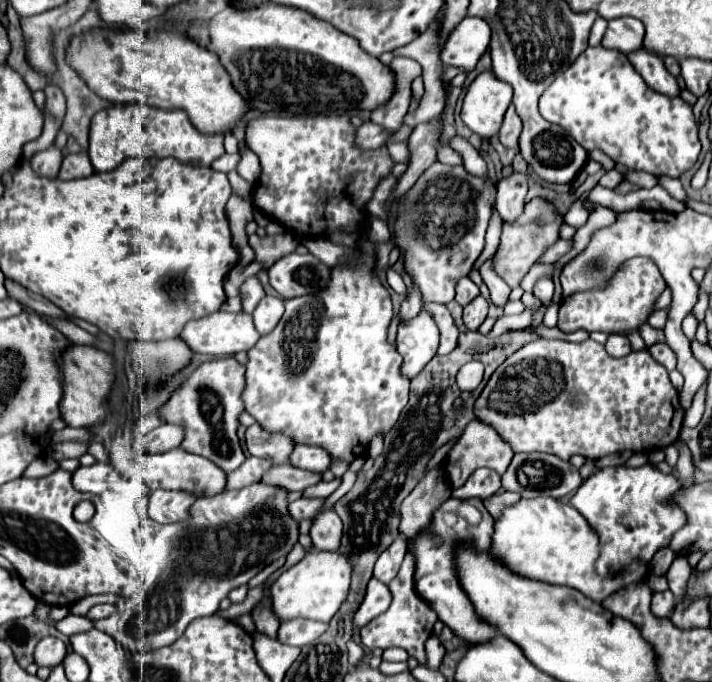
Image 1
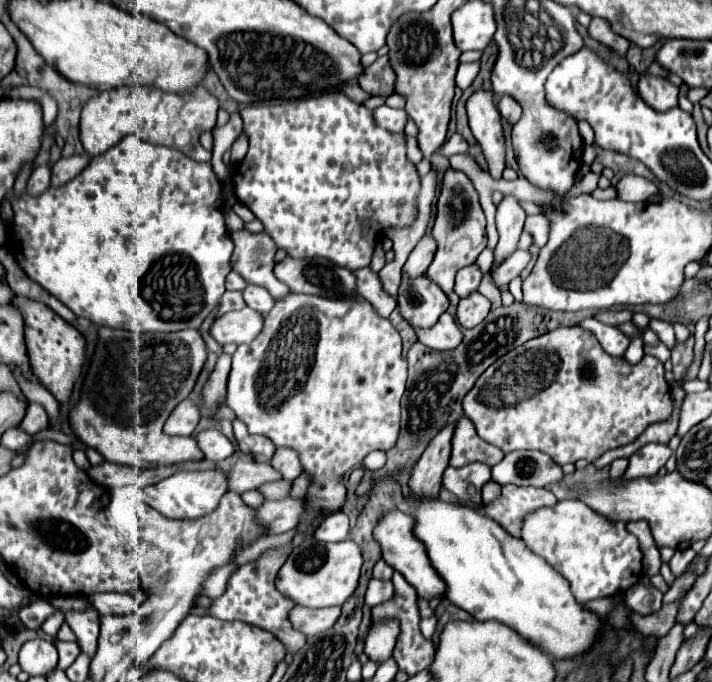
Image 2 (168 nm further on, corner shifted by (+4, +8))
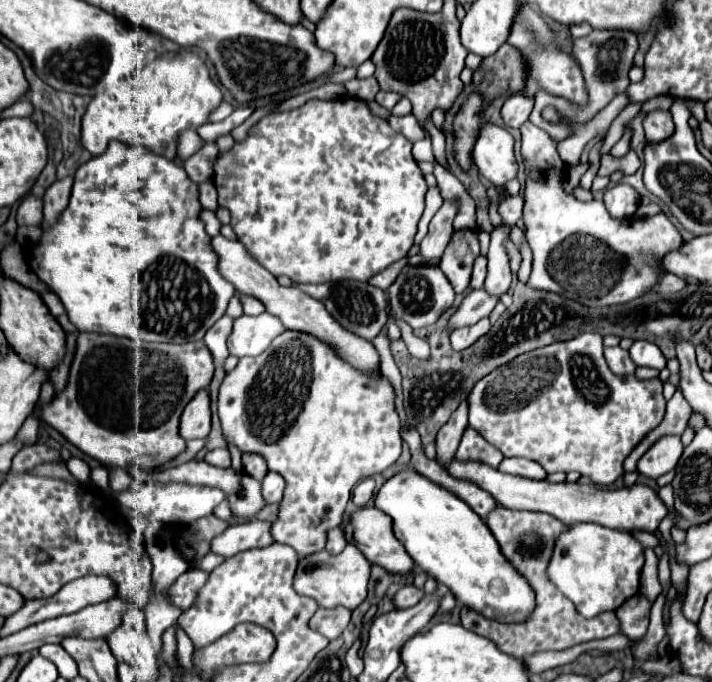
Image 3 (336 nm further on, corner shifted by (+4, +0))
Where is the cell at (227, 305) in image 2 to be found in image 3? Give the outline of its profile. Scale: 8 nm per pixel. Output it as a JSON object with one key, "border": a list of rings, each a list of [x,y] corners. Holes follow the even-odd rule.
{"border":[[[223,315],[207,333],[205,333],[205,345],[209,349],[209,353],[213,355],[213,361],[215,365],[223,365],[225,359],[229,357],[229,351],[227,351],[227,337],[231,333],[231,325],[233,325],[233,319],[229,315]]]}

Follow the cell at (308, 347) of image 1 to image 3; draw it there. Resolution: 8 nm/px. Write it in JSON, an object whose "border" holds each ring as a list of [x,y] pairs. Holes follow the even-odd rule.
{"border":[[[285,331],[283,335],[279,335],[271,347],[261,353],[259,357],[243,357],[239,359],[237,367],[227,373],[221,389],[219,389],[219,419],[221,419],[221,427],[223,427],[223,437],[227,443],[233,443],[241,453],[257,453],[267,461],[269,471],[279,473],[285,479],[285,495],[279,503],[279,511],[277,511],[277,519],[271,525],[271,533],[273,533],[273,541],[275,543],[283,543],[289,545],[297,551],[299,557],[309,557],[317,551],[321,551],[325,547],[325,537],[327,531],[341,525],[343,523],[343,513],[345,513],[345,505],[351,497],[351,489],[365,477],[371,477],[375,473],[383,473],[389,465],[393,465],[399,455],[401,455],[401,423],[399,423],[399,415],[395,411],[395,393],[389,385],[389,381],[385,377],[379,379],[369,379],[363,373],[359,373],[357,369],[353,369],[349,363],[345,363],[329,345],[325,345],[323,341],[305,335],[305,333],[295,333],[295,331]]]}

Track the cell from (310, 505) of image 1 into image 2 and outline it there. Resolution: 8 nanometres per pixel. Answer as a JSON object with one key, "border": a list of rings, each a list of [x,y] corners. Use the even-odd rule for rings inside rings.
{"border":[[[285,497],[277,501],[265,501],[257,511],[257,519],[269,527],[269,535],[277,535],[293,529],[301,519],[303,509],[303,499]]]}

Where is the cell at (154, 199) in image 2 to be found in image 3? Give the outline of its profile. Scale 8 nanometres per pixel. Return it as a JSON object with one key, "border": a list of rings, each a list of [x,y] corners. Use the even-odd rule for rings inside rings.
{"border":[[[111,141],[103,155],[91,157],[87,163],[83,163],[77,169],[77,173],[73,177],[73,191],[71,191],[71,201],[69,201],[67,209],[63,211],[59,221],[53,225],[53,229],[43,233],[39,245],[31,251],[29,263],[31,263],[31,269],[37,273],[37,277],[41,281],[45,281],[59,295],[59,299],[63,301],[63,305],[67,309],[71,323],[79,331],[97,331],[97,333],[109,333],[109,335],[117,335],[117,337],[129,337],[133,341],[157,341],[157,343],[201,341],[203,335],[215,325],[215,321],[225,315],[227,303],[235,295],[235,289],[217,271],[217,255],[211,251],[211,245],[209,245],[211,237],[205,233],[203,223],[199,221],[199,211],[201,211],[201,203],[199,203],[197,183],[193,183],[187,177],[183,167],[175,165],[173,161],[169,161],[161,155],[151,153],[149,149]]]}

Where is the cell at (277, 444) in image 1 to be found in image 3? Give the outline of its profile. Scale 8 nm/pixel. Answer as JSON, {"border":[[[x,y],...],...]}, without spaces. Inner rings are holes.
{"border":[[[245,453],[245,455],[241,457],[241,461],[243,461],[243,471],[245,471],[247,475],[251,475],[253,479],[261,481],[261,479],[267,475],[267,463],[265,463],[265,459],[261,459],[259,455],[255,455],[255,453]]]}

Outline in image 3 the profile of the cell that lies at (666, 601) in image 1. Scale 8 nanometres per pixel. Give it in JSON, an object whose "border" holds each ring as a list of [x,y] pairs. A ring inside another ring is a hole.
{"border":[[[641,593],[625,601],[625,605],[621,605],[615,611],[619,625],[621,625],[621,635],[625,635],[631,641],[639,641],[647,633],[649,611],[651,611],[651,603]]]}

